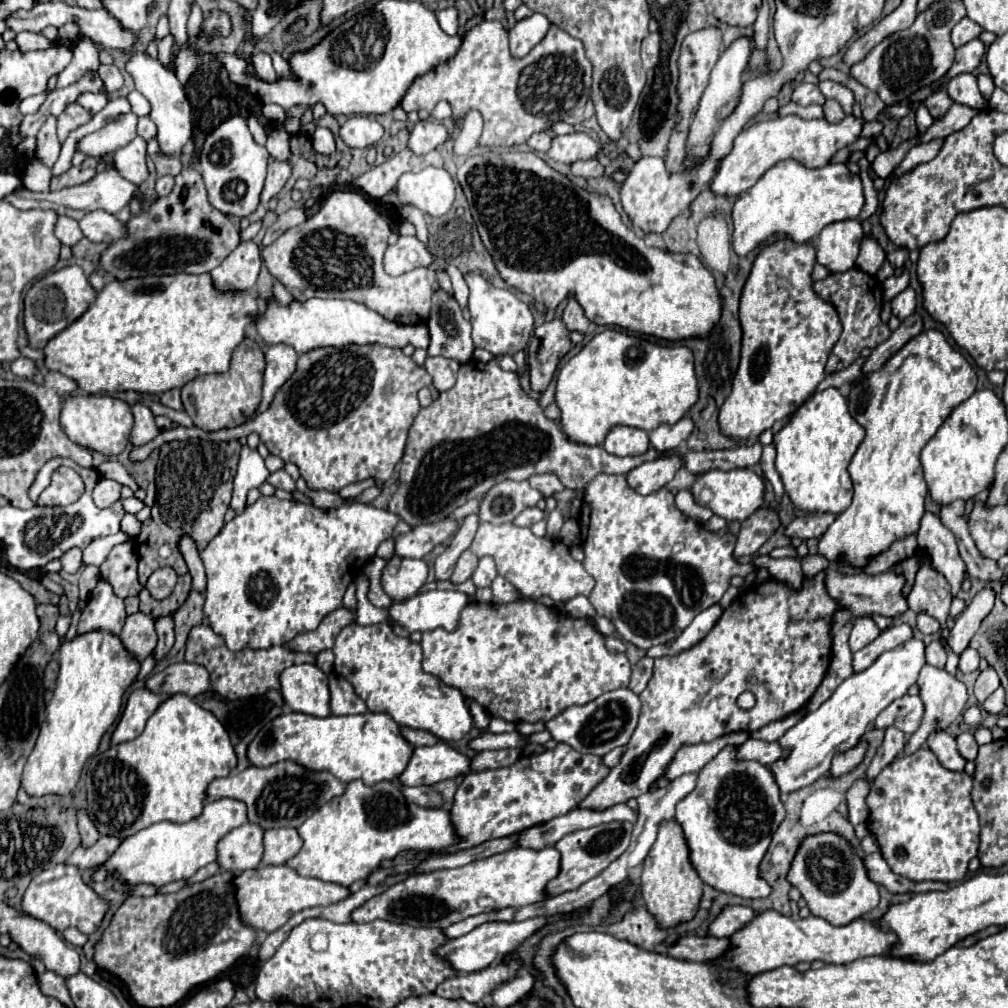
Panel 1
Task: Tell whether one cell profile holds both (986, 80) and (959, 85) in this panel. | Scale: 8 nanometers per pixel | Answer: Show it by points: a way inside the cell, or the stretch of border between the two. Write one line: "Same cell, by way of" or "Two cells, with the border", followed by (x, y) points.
Two cells, with the border (976, 73), (977, 83), (980, 92), (982, 93), (982, 96), (984, 96), (984, 98), (988, 100)

